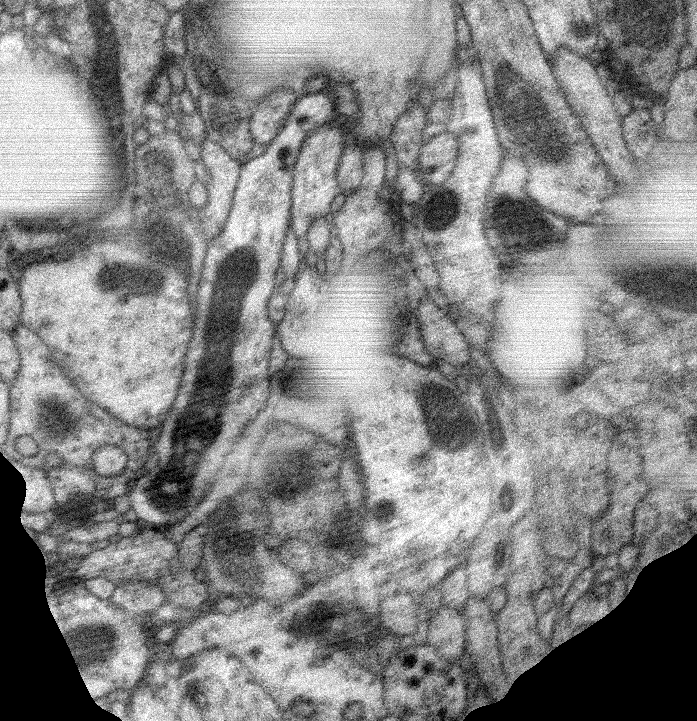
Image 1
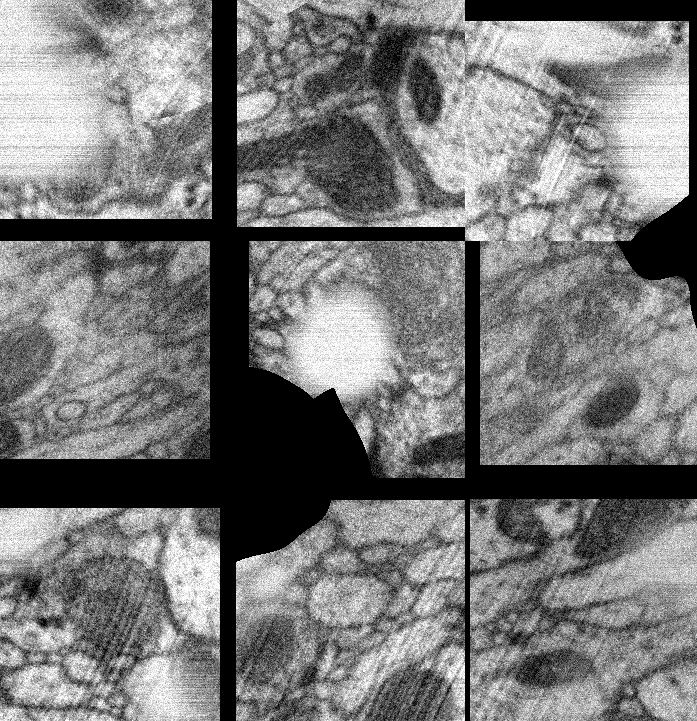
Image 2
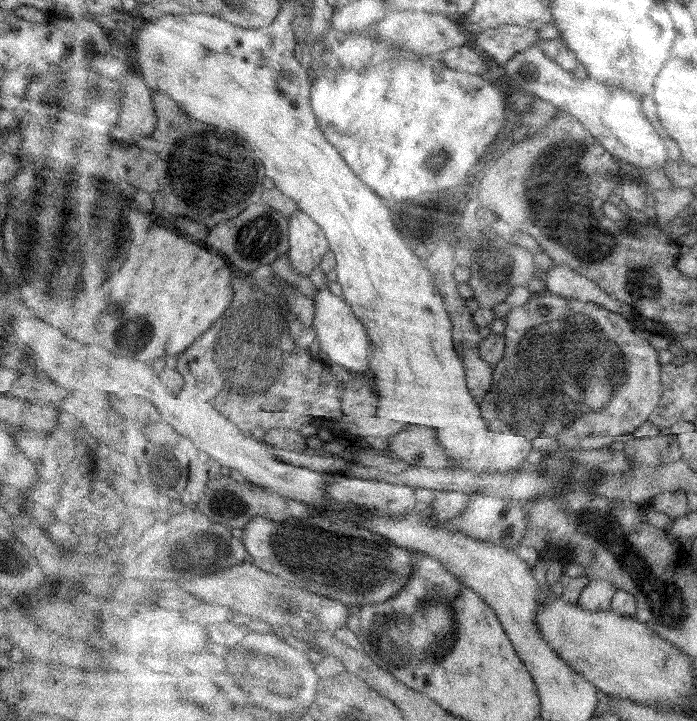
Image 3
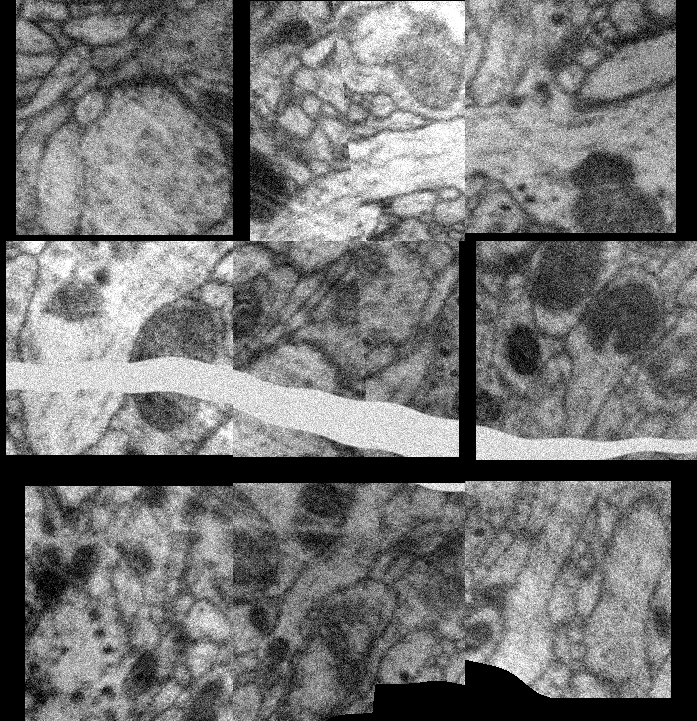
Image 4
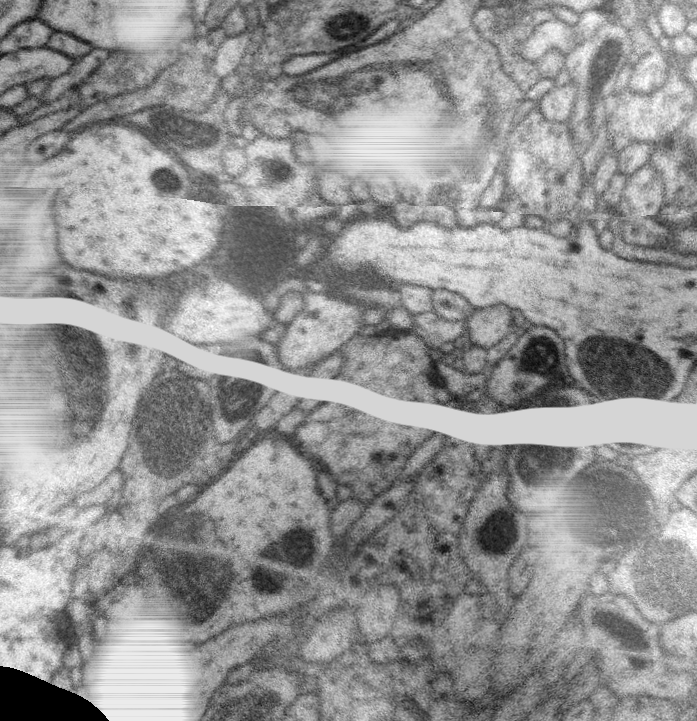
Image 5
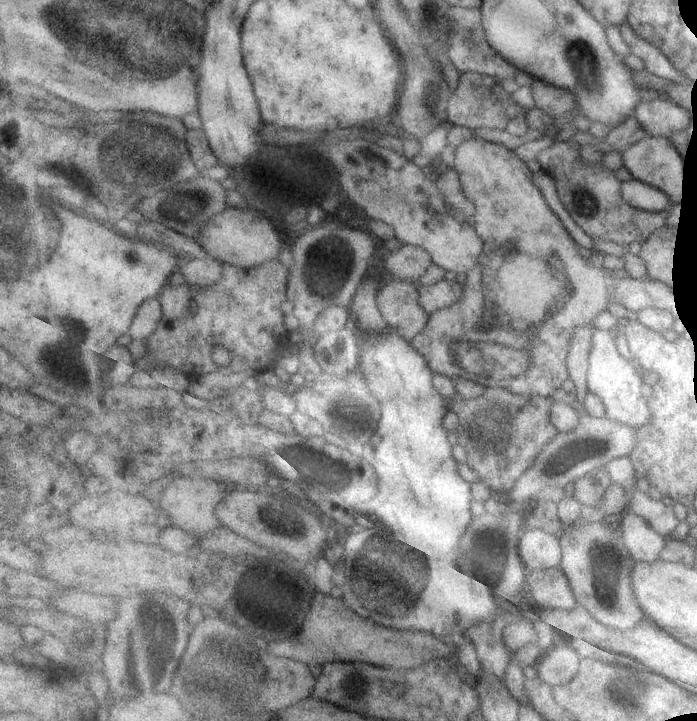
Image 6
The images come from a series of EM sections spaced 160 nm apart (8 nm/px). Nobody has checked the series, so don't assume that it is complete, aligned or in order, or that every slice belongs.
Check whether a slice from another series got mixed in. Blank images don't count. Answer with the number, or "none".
none

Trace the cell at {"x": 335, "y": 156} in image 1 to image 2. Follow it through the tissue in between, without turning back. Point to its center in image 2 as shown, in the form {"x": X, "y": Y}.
{"x": 45, "y": 686}

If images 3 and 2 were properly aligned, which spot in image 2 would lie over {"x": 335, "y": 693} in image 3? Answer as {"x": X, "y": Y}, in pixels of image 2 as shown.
{"x": 307, "y": 631}

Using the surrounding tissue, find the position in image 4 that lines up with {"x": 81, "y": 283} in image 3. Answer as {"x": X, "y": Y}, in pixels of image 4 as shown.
{"x": 258, "y": 533}

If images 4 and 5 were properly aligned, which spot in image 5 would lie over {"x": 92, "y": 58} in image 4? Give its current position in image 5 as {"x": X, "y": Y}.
{"x": 70, "y": 88}

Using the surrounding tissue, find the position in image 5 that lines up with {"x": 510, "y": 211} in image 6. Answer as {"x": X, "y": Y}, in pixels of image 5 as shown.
{"x": 320, "y": 100}

